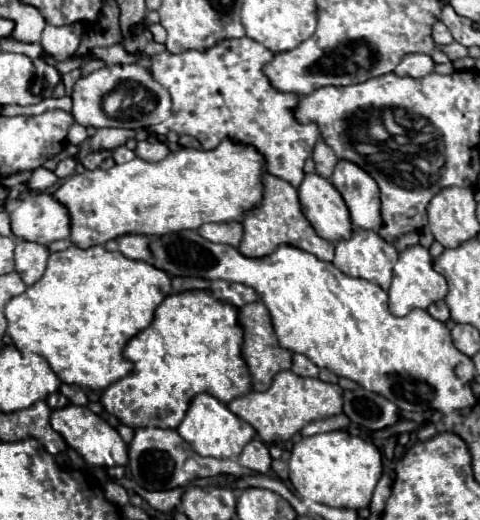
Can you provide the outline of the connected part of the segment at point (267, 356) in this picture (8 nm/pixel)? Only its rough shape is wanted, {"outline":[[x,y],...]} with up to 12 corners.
{"outline":[[241,307],[243,359],[253,389],[267,391],[291,369],[293,353],[277,343],[267,307]]}

